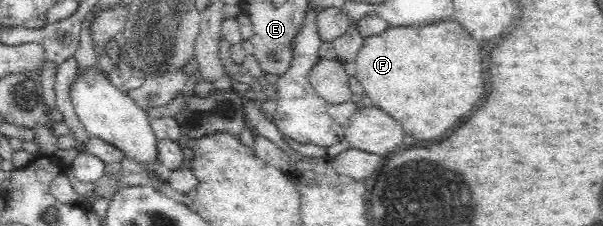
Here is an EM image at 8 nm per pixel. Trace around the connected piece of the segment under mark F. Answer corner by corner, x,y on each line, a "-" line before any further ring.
455,20
425,28
389,28
377,37
369,37
359,49
353,67
374,107
398,121
405,133
417,141
441,141
471,115
469,109
475,109
485,95
481,45

